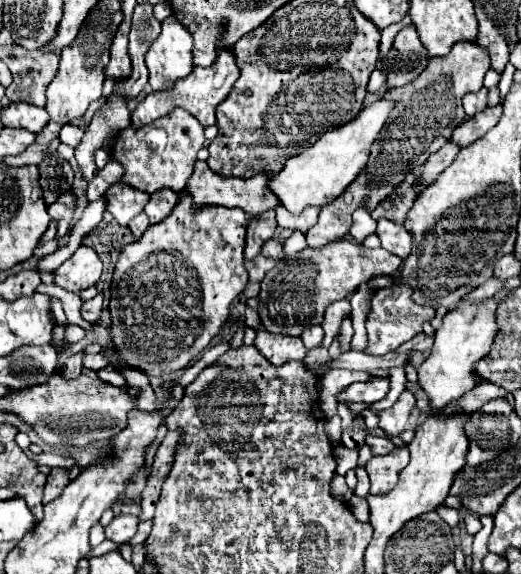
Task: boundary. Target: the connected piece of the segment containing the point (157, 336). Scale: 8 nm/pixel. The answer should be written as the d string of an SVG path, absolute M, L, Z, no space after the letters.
M182 192L182 196L178 198L178 204L172 208L172 212L158 224L152 224L142 238L138 238L136 242L132 242L130 246L126 246L116 262L114 268L114 278L112 278L112 298L110 298L110 316L112 316L112 336L114 336L114 350L124 358L126 364L144 370L146 374L154 374L160 376L162 372L172 372L178 368L186 368L190 366L190 362L196 358L196 354L200 354L210 340L220 332L222 324L228 320L230 314L230 304L232 300L242 294L246 282L248 282L248 274L244 268L244 238L246 238L246 226L248 226L248 218L246 212L240 208L222 208L222 206L194 206L192 198Z

